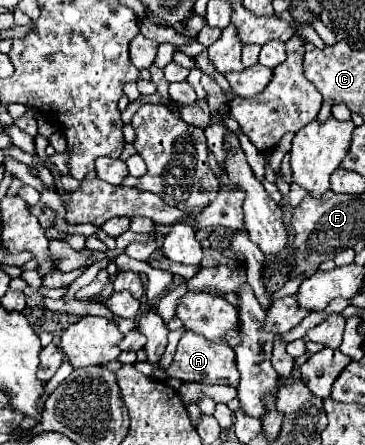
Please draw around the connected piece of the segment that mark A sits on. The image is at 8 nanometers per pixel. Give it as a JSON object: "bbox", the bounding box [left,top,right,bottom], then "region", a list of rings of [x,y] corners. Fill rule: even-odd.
{"bbox":[160,330,240,386],"region":[[[190,330],[184,332],[178,350],[174,354],[174,360],[168,368],[160,368],[164,378],[176,378],[182,382],[202,382],[202,384],[230,384],[230,386],[238,386],[240,374],[236,370],[236,362],[234,362],[234,350],[226,344],[226,342],[218,342],[218,340],[206,340],[200,334],[194,334]]]}

